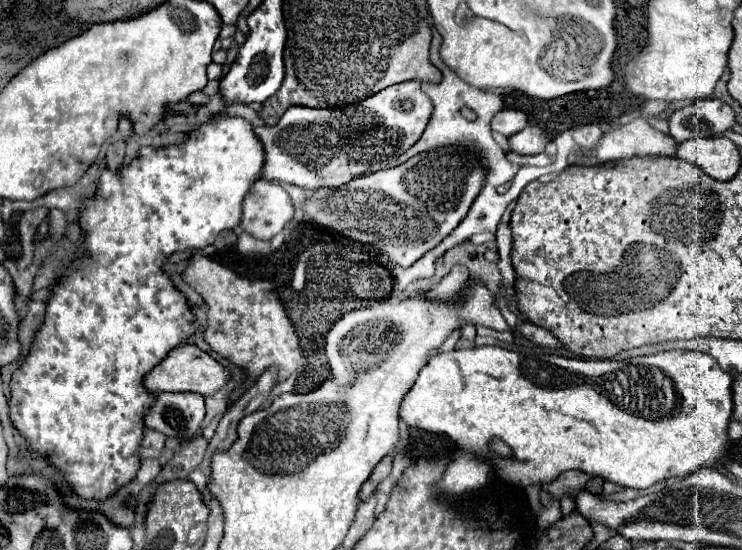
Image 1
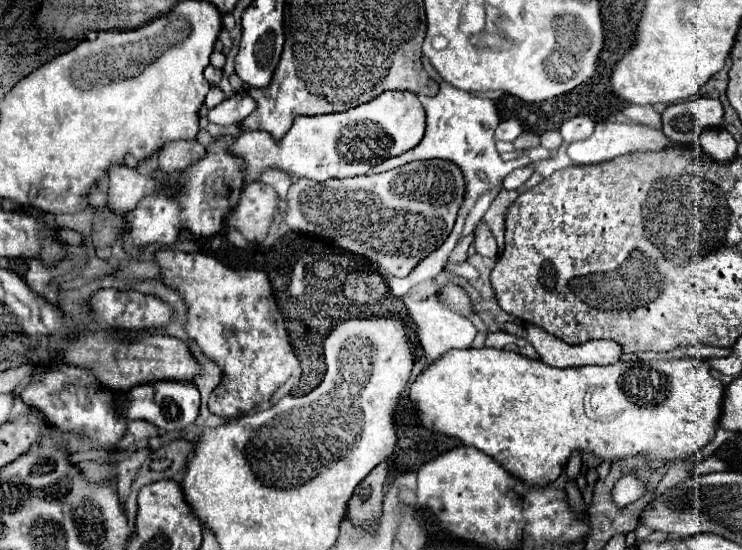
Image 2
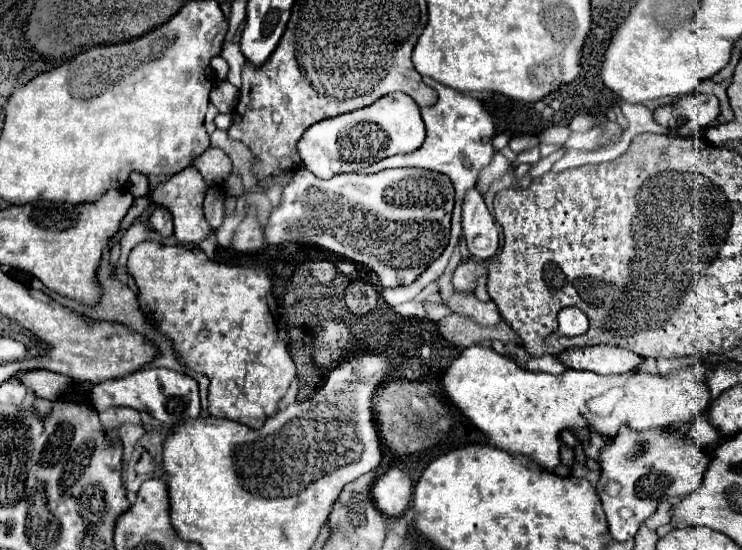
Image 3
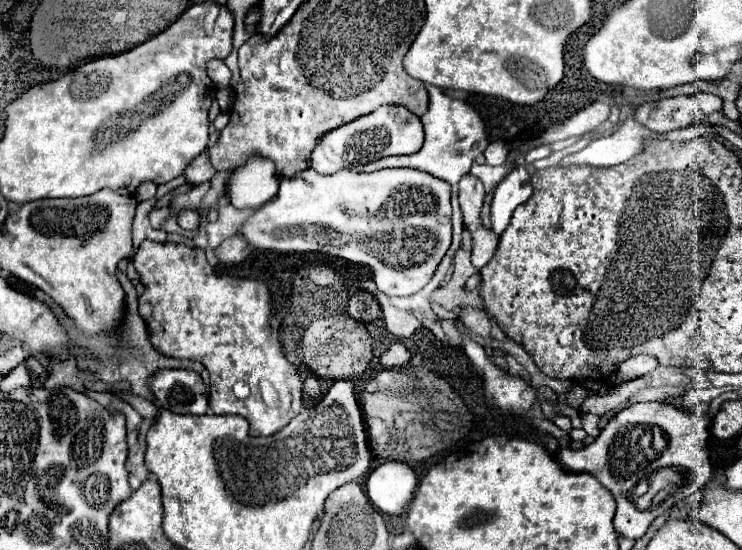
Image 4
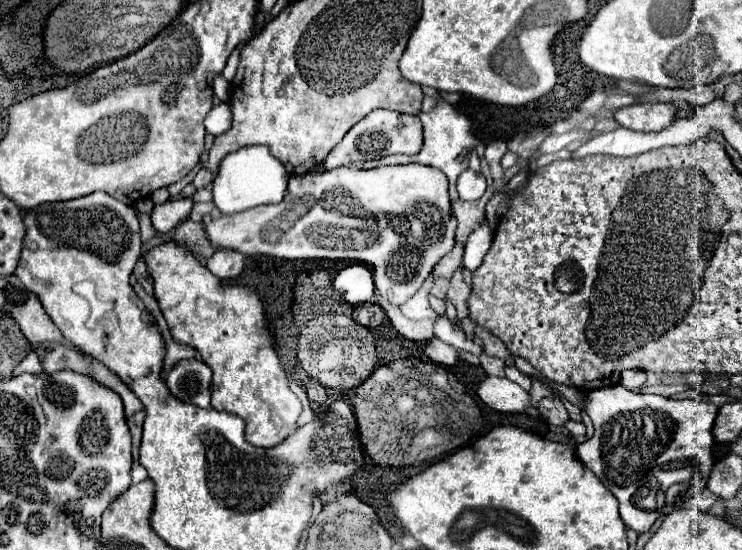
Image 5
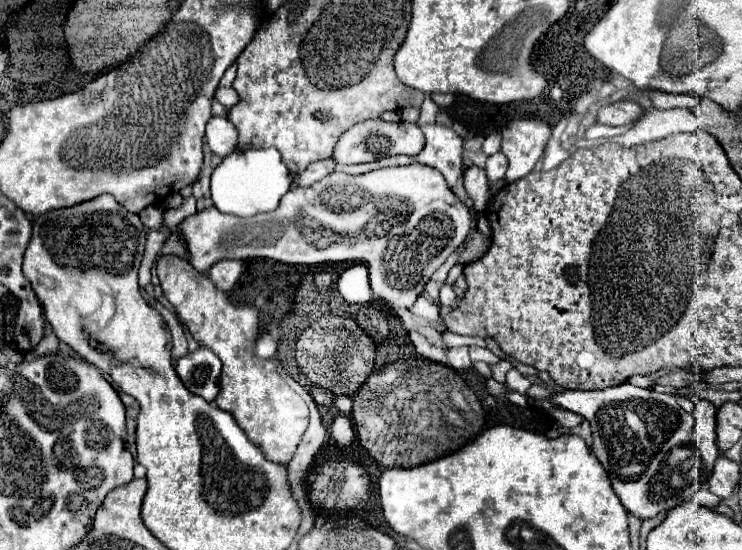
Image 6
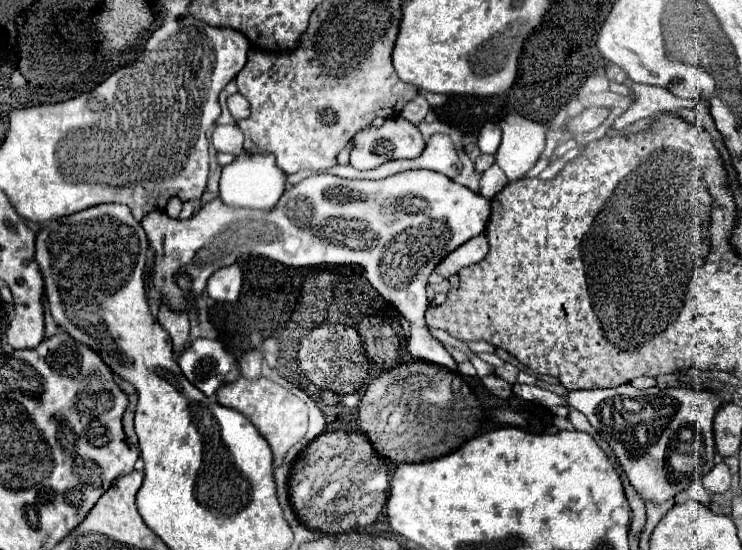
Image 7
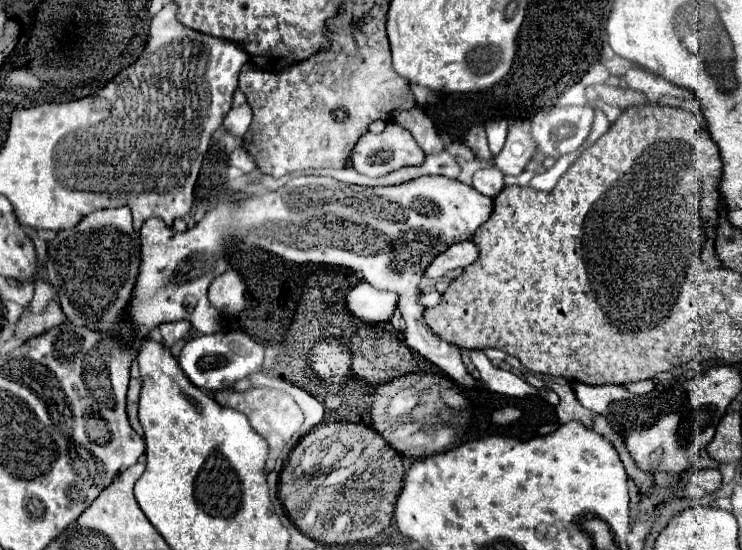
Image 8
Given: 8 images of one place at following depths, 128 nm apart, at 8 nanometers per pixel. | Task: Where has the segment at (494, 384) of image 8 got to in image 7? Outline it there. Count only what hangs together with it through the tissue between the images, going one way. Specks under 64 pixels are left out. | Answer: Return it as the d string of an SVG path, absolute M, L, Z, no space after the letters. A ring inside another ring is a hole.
M512 384L512 392L528 402L538 402L546 408L566 404L586 414L590 424L600 432L602 440L612 446L614 454L620 460L620 466L630 478L630 484L646 502L666 502L674 498L678 492L686 490L694 480L698 480L714 466L716 448L712 418L722 406L722 396L718 396L716 392L654 386L648 390L648 404L646 390L636 390L630 384L606 390L572 390L566 398L526 384ZM646 414L650 422L646 422ZM684 466L686 472L680 472L684 470Z

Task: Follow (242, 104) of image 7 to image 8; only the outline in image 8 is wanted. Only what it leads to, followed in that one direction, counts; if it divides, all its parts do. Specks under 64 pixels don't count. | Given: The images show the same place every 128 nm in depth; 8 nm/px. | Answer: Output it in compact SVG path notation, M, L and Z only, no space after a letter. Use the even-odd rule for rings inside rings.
M242 104L242 106L232 108L226 114L224 128L226 128L228 134L232 134L236 138L244 138L246 130L250 128L250 122L252 122L252 108L248 104Z

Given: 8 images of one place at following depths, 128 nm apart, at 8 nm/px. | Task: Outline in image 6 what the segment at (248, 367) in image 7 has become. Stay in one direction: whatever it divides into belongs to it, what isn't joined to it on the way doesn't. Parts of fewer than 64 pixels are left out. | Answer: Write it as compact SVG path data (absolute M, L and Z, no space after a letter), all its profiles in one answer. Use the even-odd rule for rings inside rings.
M258 340L258 342L256 342L254 356L266 360L266 358L272 358L274 352L276 352L276 342L274 342L274 340Z

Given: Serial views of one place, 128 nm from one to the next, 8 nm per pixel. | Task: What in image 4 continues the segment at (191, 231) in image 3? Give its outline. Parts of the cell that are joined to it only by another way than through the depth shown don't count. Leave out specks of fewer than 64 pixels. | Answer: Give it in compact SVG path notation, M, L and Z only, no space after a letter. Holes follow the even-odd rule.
M202 152L202 156L200 158L196 158L196 160L192 160L192 164L186 168L186 178L188 178L188 182L192 182L192 184L200 184L200 182L206 182L206 180L210 180L212 176L214 176L214 168L212 168L212 164L208 164L208 154L206 152ZM186 208L186 210L182 210L178 214L178 222L186 230L196 230L200 226L200 214L196 210L192 210L192 208Z

